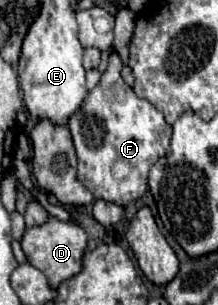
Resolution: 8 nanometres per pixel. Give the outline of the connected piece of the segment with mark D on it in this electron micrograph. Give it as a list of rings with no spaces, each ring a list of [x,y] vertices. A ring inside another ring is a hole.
[[[50,216],[42,226],[26,228],[20,242],[28,262],[48,276],[52,288],[58,288],[64,280],[76,276],[82,270],[82,254],[86,248],[86,240],[88,240],[86,232],[76,222],[62,222]]]

